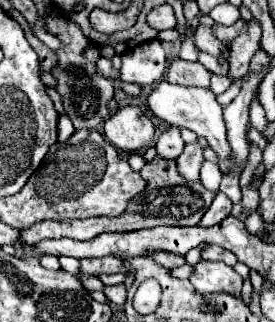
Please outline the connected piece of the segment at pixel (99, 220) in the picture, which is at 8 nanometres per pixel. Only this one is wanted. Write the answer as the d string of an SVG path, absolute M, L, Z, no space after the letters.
M156 157L152 163L146 163L140 171L142 179L146 181L146 189L128 203L124 215L118 217L88 217L84 221L40 221L32 225L30 229L20 231L22 243L34 245L42 239L60 239L60 237L70 237L76 241L90 241L96 235L104 231L138 231L146 227L158 227L158 225L172 225L172 227L186 227L186 225L198 225L206 209L210 207L214 193L206 191L204 185L190 183L176 171L176 161L166 161Z

